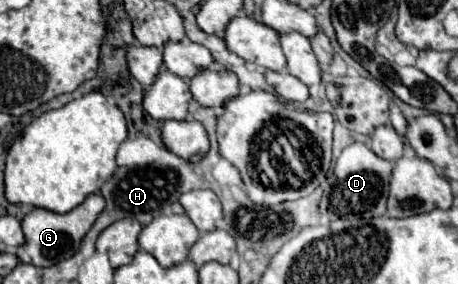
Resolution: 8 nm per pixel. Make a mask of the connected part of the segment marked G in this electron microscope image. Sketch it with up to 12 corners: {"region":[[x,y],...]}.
{"region":[[102,195],[68,213],[40,207],[22,219],[22,263],[50,267],[72,257],[102,213]]}

